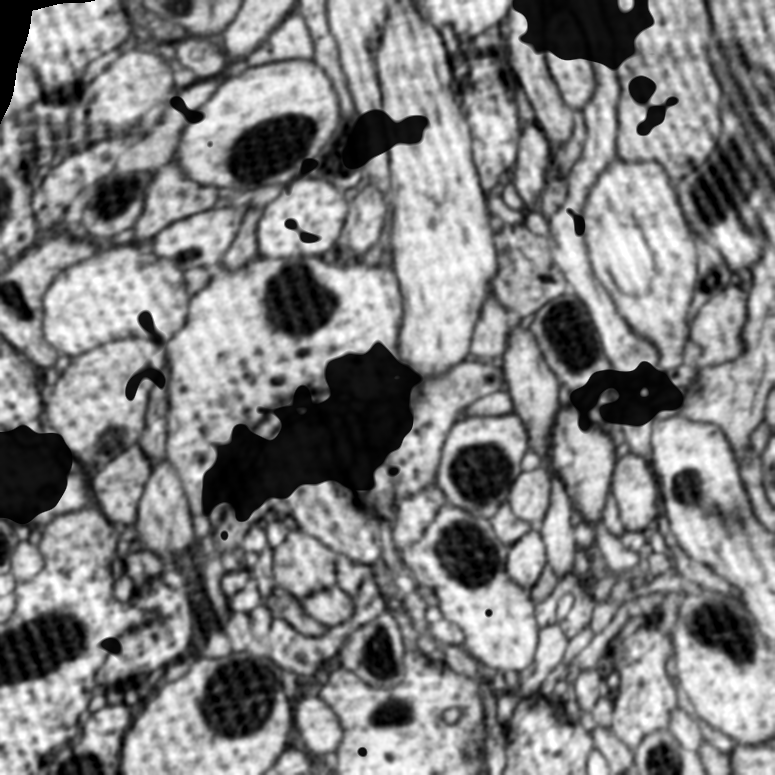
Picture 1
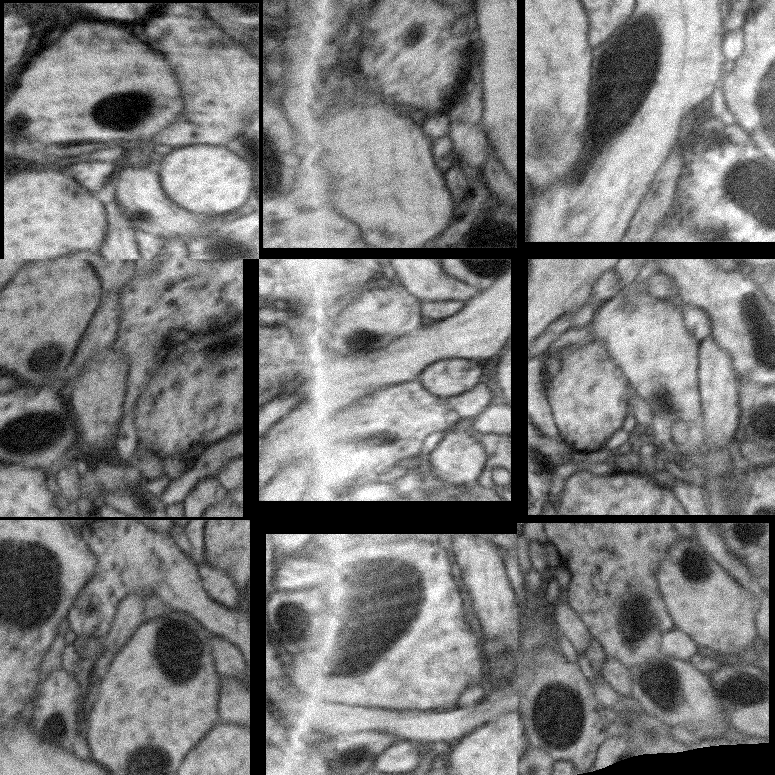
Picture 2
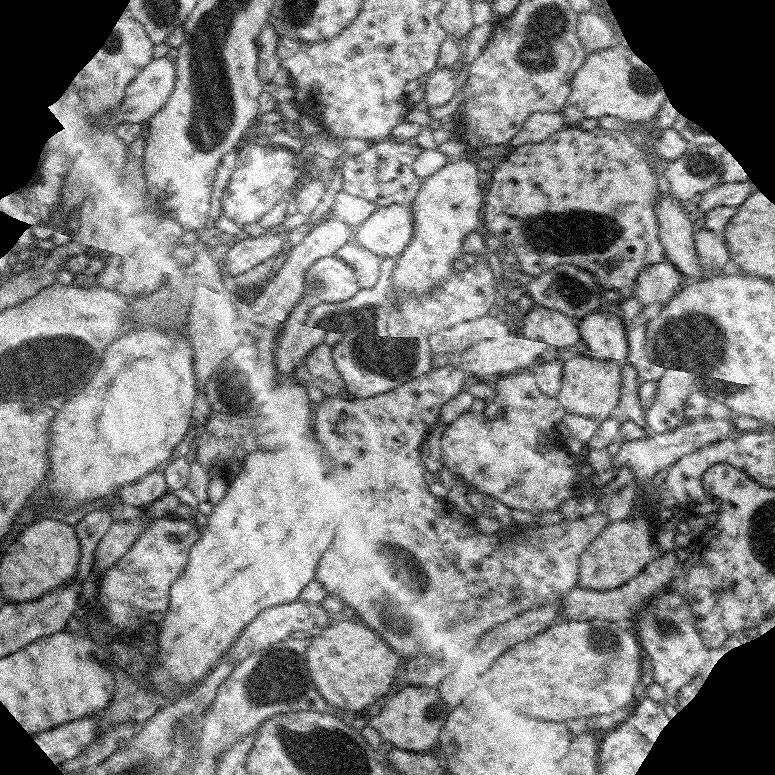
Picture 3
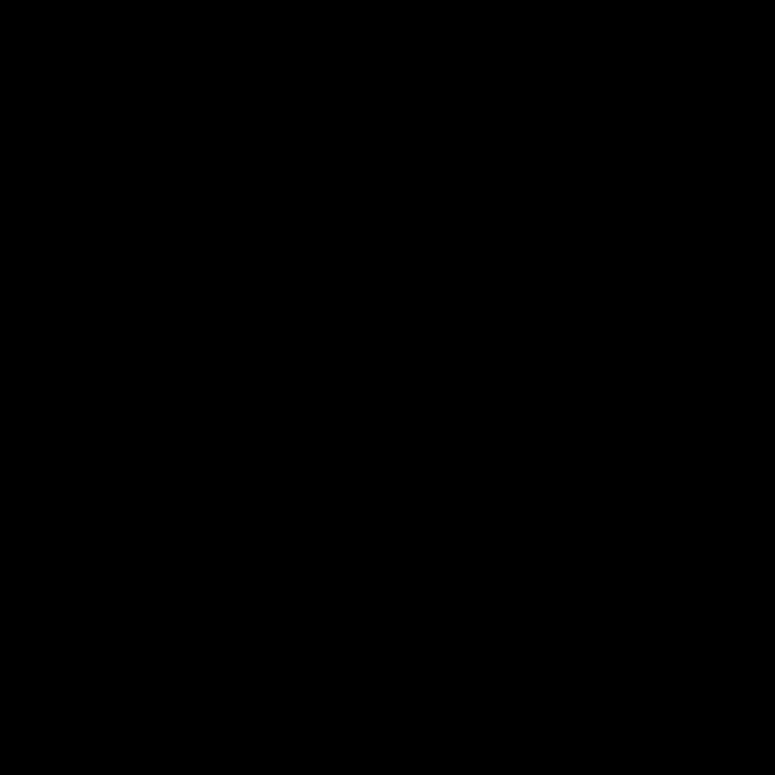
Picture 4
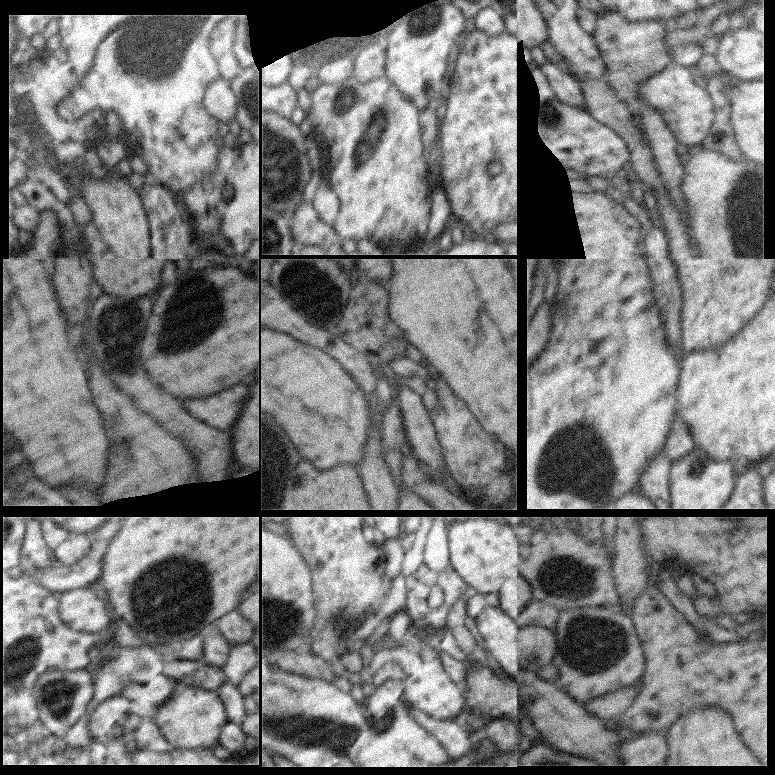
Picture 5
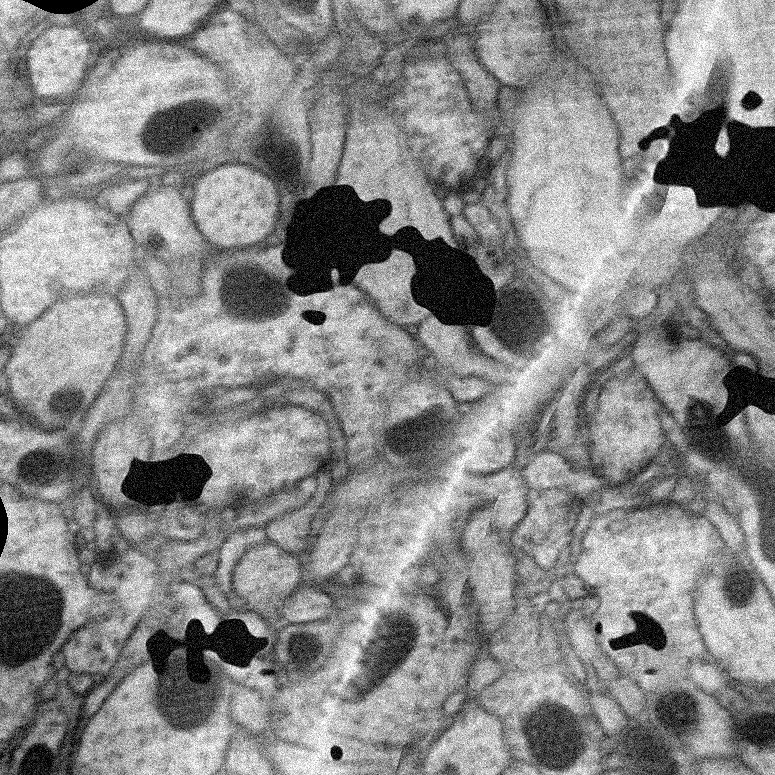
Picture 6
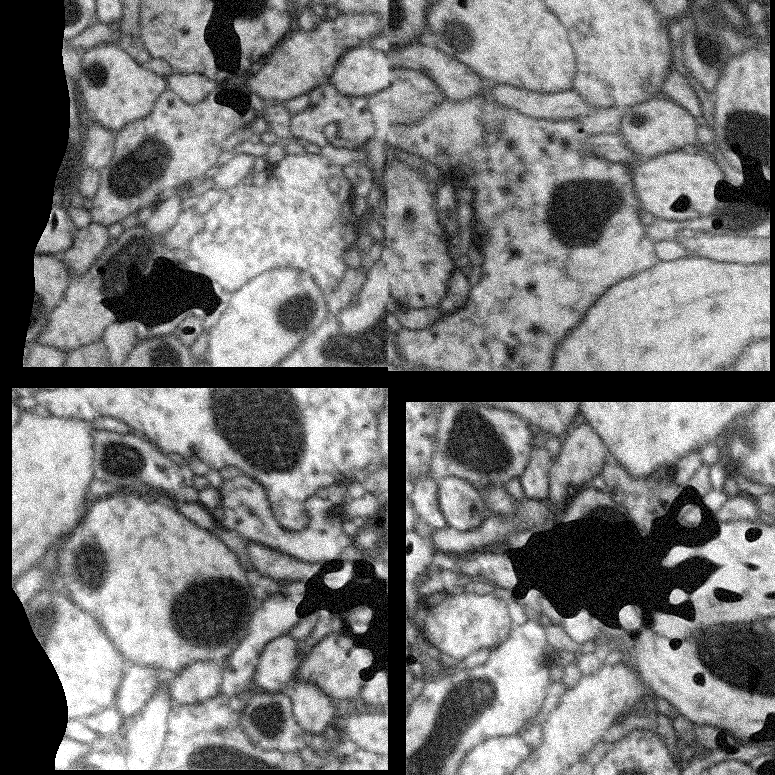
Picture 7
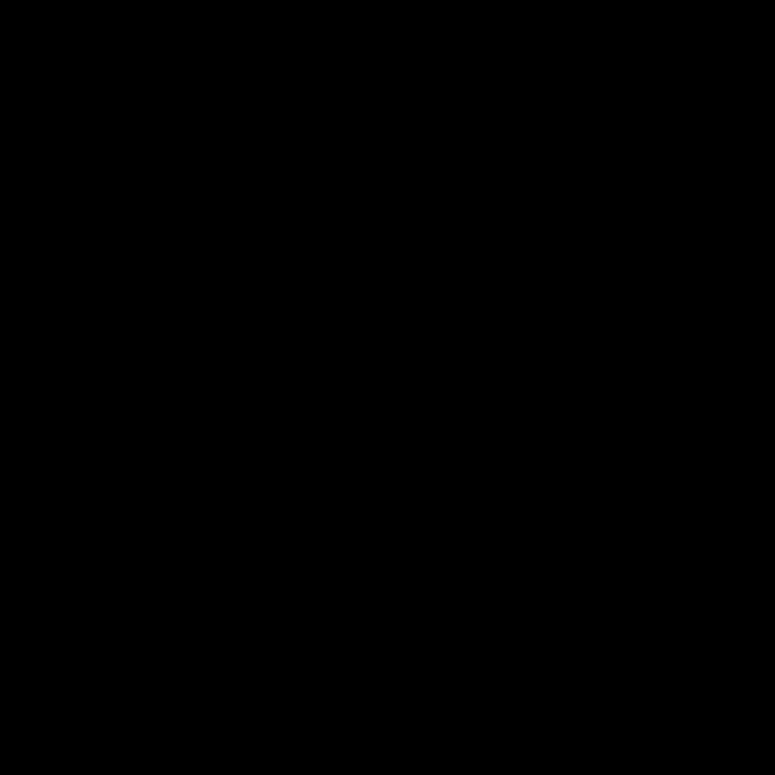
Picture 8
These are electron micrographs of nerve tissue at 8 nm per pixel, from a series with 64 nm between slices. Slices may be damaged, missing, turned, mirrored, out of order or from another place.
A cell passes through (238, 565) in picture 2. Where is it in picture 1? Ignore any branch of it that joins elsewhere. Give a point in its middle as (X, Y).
(305, 564)

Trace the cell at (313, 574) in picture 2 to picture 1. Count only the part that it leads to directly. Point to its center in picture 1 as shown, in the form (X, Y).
(328, 608)

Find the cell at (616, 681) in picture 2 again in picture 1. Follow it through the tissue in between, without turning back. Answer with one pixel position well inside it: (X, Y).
(621, 758)

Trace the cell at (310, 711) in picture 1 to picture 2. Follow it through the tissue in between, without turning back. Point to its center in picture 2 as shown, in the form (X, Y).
(228, 660)

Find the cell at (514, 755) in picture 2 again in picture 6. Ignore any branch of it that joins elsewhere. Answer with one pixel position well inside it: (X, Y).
(472, 751)

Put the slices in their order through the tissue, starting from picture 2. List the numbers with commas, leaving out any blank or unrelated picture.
2, 6, 7, 3, 5, 1

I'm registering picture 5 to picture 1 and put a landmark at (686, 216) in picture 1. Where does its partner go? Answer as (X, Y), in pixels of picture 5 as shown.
(276, 432)

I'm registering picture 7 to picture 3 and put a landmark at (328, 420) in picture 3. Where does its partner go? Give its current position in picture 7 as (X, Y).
(558, 421)

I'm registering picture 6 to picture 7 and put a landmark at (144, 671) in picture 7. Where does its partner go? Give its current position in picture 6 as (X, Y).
(232, 758)

